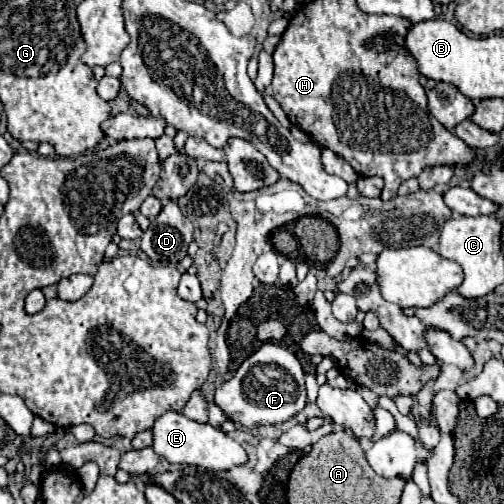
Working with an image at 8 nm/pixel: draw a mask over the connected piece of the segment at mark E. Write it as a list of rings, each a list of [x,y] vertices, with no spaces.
[[[167,411],[155,423],[153,431],[153,449],[159,457],[167,459],[169,463],[183,463],[183,465],[197,465],[207,471],[229,471],[235,465],[247,463],[245,449],[233,441],[229,435],[217,431],[209,423],[195,423],[181,413]]]

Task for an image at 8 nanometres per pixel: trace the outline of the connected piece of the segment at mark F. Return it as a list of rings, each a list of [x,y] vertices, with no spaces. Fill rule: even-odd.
[[[269,341],[249,355],[229,381],[215,389],[215,403],[231,421],[237,421],[247,429],[259,425],[281,425],[295,417],[307,403],[301,363],[285,347]]]

